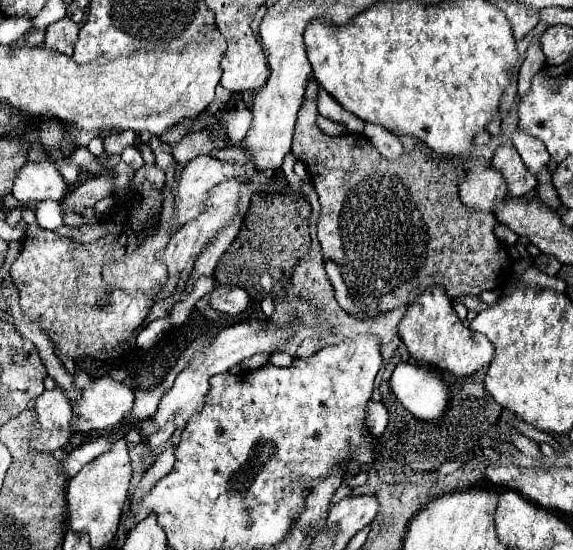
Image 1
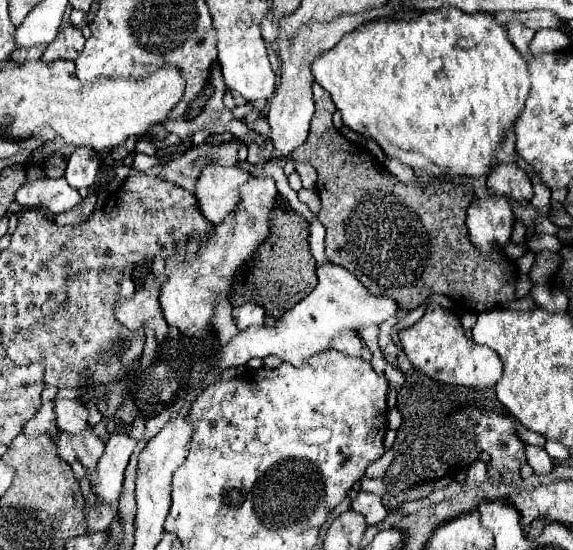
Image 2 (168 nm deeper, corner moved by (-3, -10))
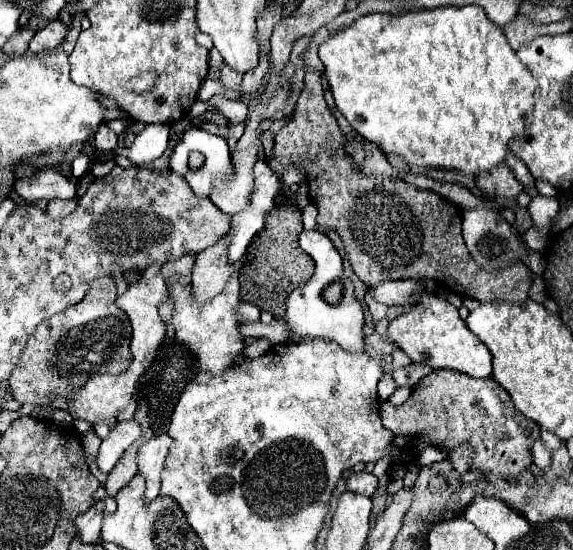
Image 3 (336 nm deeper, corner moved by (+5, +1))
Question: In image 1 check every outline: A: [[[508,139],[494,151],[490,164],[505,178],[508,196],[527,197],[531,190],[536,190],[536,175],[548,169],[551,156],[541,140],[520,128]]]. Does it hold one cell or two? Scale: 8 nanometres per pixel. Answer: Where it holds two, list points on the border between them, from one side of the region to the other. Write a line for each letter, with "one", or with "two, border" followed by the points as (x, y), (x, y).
A: two, border (510, 140), (524, 165), (535, 176)

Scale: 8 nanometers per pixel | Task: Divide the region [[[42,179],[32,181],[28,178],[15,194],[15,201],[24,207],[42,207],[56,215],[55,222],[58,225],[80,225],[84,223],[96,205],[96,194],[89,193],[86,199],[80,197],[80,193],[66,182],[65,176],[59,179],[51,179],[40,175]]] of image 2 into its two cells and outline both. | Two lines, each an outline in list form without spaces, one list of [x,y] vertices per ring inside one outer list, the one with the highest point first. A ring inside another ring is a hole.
[[[43,174],[40,176],[42,179],[36,181],[28,178],[16,192],[15,201],[24,207],[48,209],[47,212],[54,215],[70,211],[82,202],[80,193],[66,182],[65,176],[59,179],[51,179]]]
[[[89,193],[86,199],[82,199],[81,203],[78,203],[78,206],[73,207],[70,211],[65,211],[64,213],[60,213],[56,215],[55,222],[58,225],[80,225],[84,223],[90,215],[92,215],[93,211],[95,211],[94,206],[96,205],[96,194]]]

